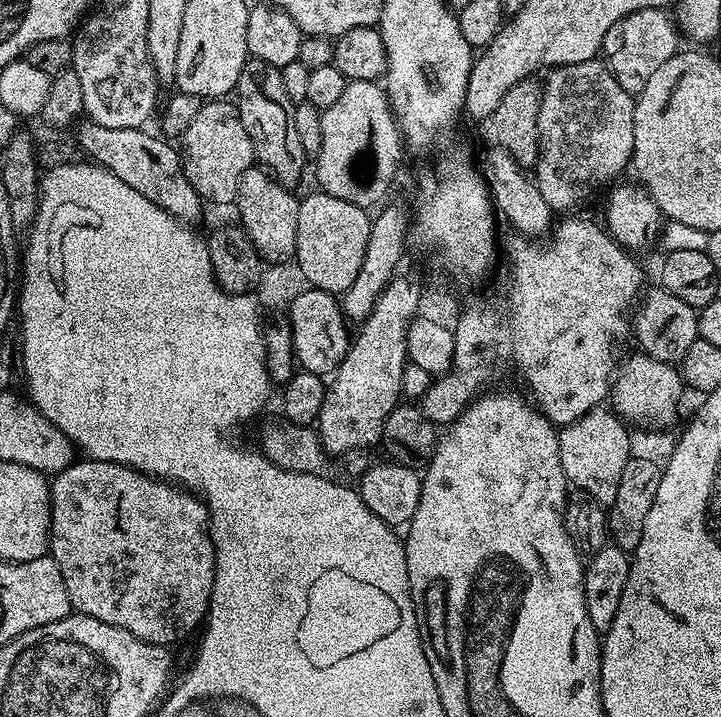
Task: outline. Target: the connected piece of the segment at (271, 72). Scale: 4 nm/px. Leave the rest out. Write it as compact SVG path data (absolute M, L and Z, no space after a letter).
M255 58L249 59L236 83L234 100L240 109L242 126L246 126L246 134L250 134L255 163L282 186L295 189L296 183L304 176L306 157L298 130L294 127L296 105L290 94L286 94L280 69Z

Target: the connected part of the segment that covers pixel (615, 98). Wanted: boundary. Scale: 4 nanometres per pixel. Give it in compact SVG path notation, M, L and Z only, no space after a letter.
M600 58L577 64L562 64L551 69L547 75L548 81L542 84L536 119L538 155L534 165L534 179L542 198L546 198L553 213L564 214L560 212L578 207L599 188L607 189L613 182L619 181L623 177L620 175L624 167L627 169L631 165L636 102L634 96L618 84L608 65Z

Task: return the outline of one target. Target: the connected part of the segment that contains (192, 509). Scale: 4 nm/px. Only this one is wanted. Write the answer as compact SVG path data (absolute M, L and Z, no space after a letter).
M91 458L77 459L69 468L55 473L50 480L52 494L52 535L50 537L50 555L52 561L62 570L62 582L66 582L66 594L70 594L73 609L79 615L98 618L110 626L118 626L147 644L172 646L175 640L188 636L203 625L208 614L208 603L212 597L212 587L216 581L216 547L212 545L208 507L199 496L177 486L147 476L133 468L127 468L114 462L102 462Z

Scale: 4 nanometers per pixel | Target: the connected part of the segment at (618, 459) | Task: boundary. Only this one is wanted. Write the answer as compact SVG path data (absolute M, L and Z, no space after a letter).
M603 407L593 408L582 418L578 418L573 424L563 425L559 429L558 450L562 458L562 470L564 477L567 478L569 485L573 489L590 494L598 503L610 506L614 502L614 494L618 494L618 482L622 478L622 470L626 470L626 462L631 460L634 455L632 440L628 437L625 421L616 415L615 411L607 410Z

